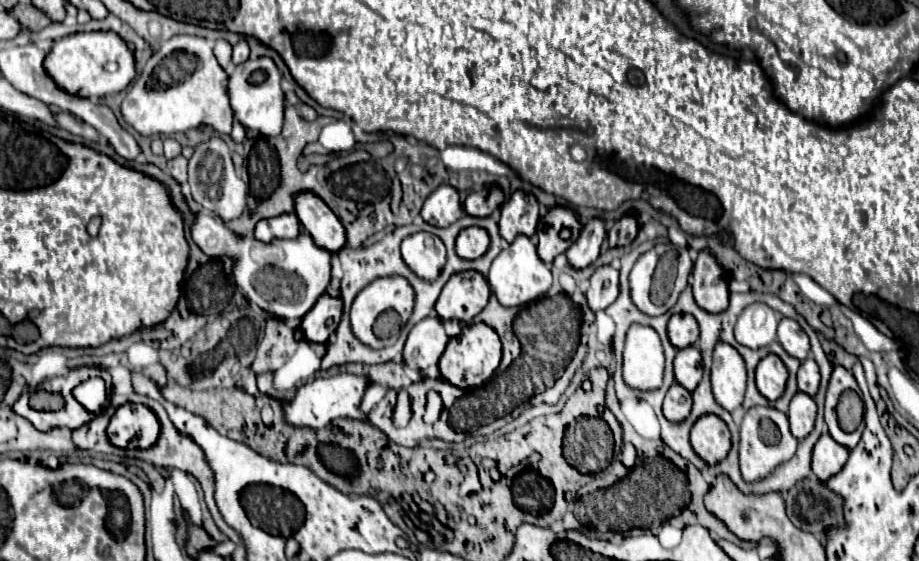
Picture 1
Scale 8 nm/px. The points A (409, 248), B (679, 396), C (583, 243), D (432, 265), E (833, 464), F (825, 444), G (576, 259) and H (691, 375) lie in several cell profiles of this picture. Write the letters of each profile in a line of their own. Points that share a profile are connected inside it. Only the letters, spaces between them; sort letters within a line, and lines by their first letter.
A D
B
C G
E F
H

